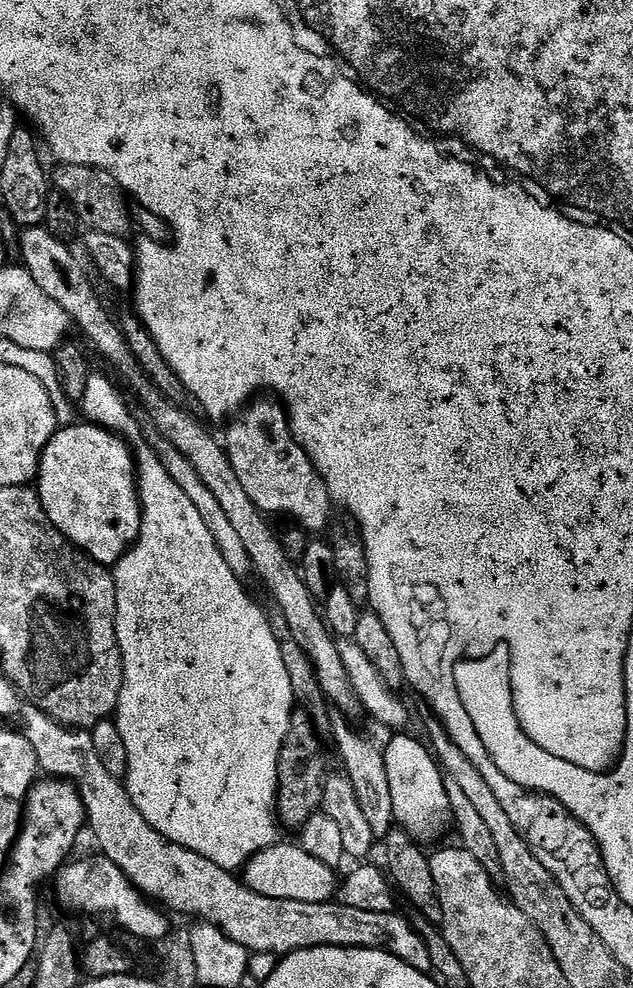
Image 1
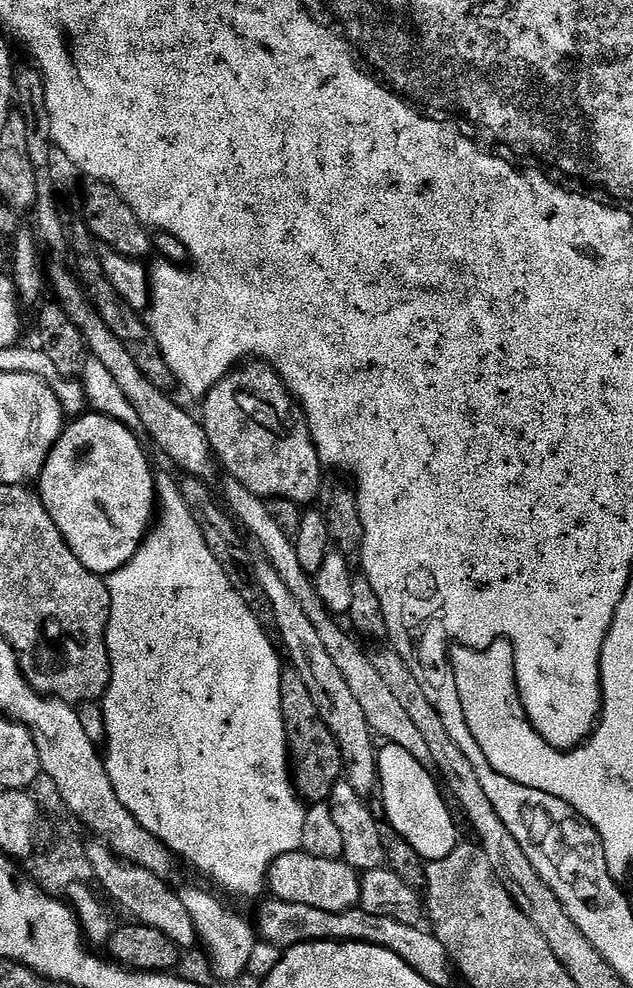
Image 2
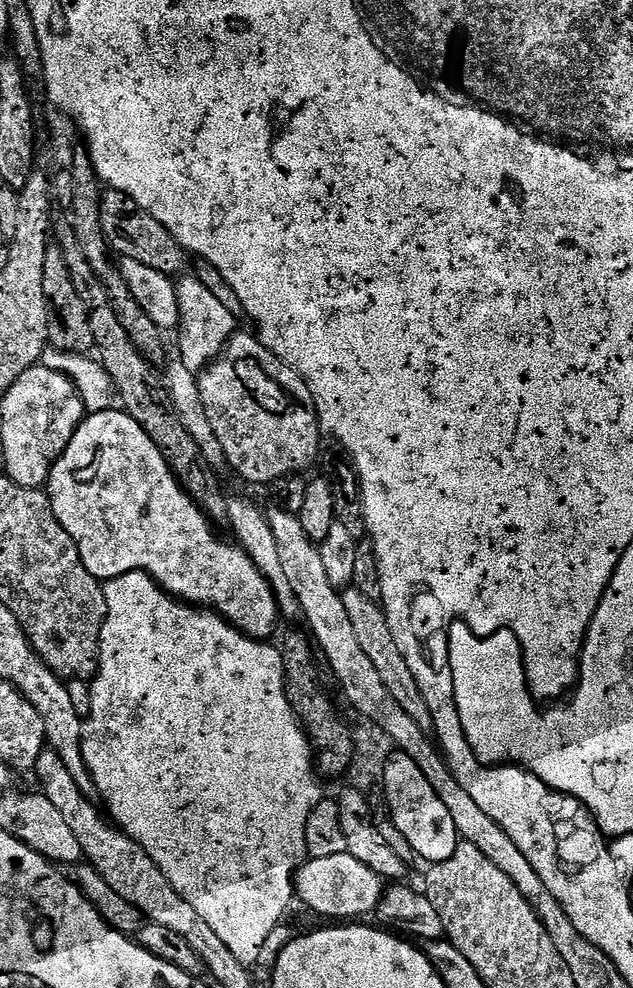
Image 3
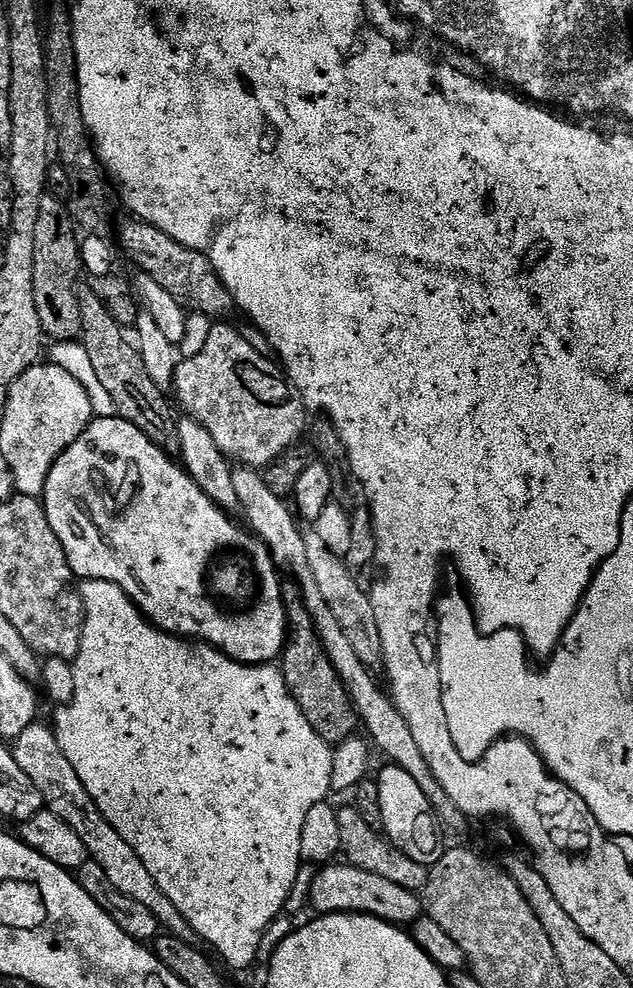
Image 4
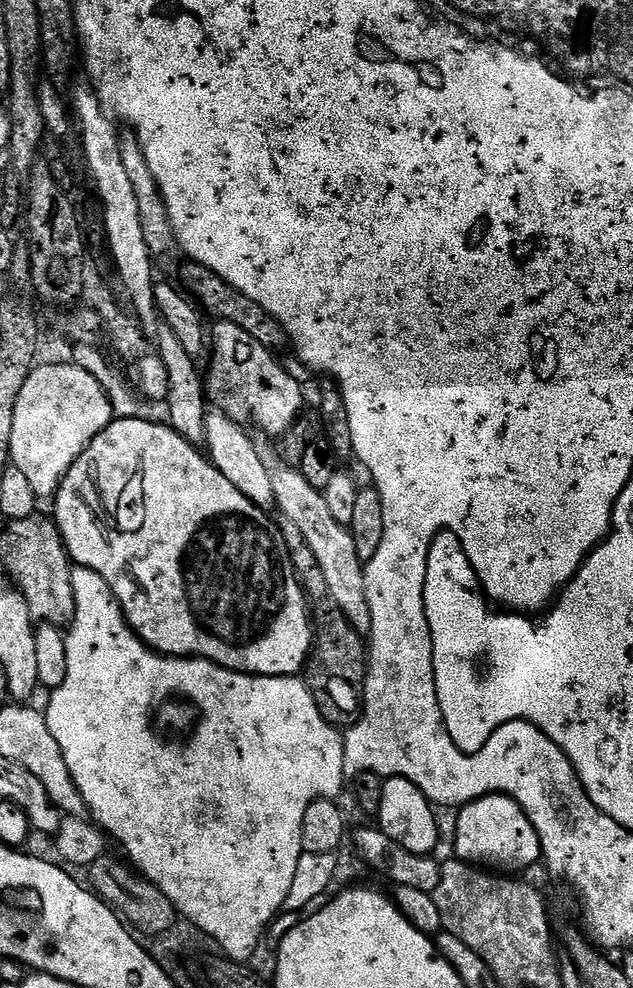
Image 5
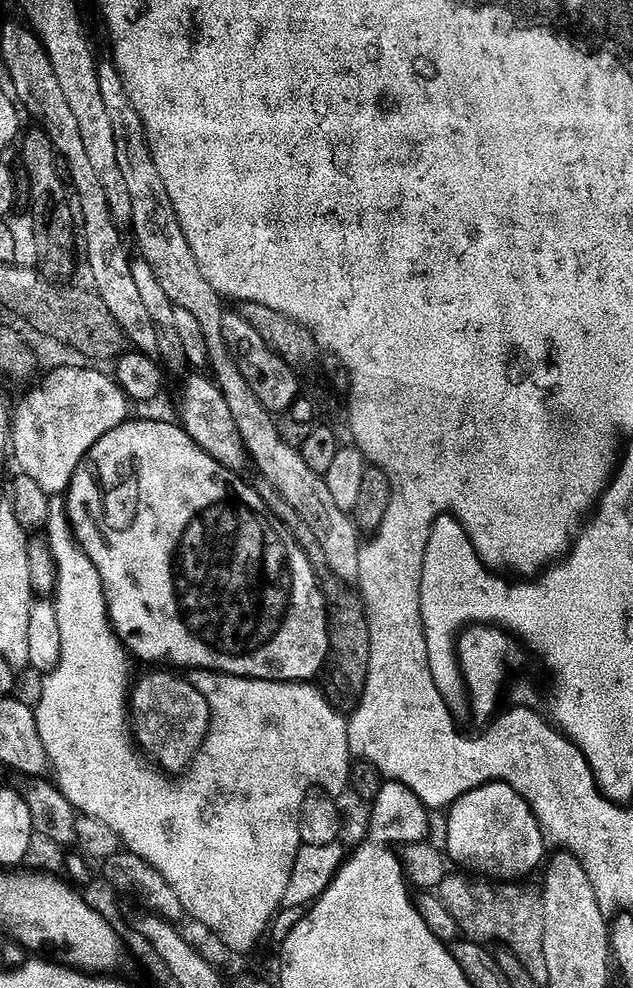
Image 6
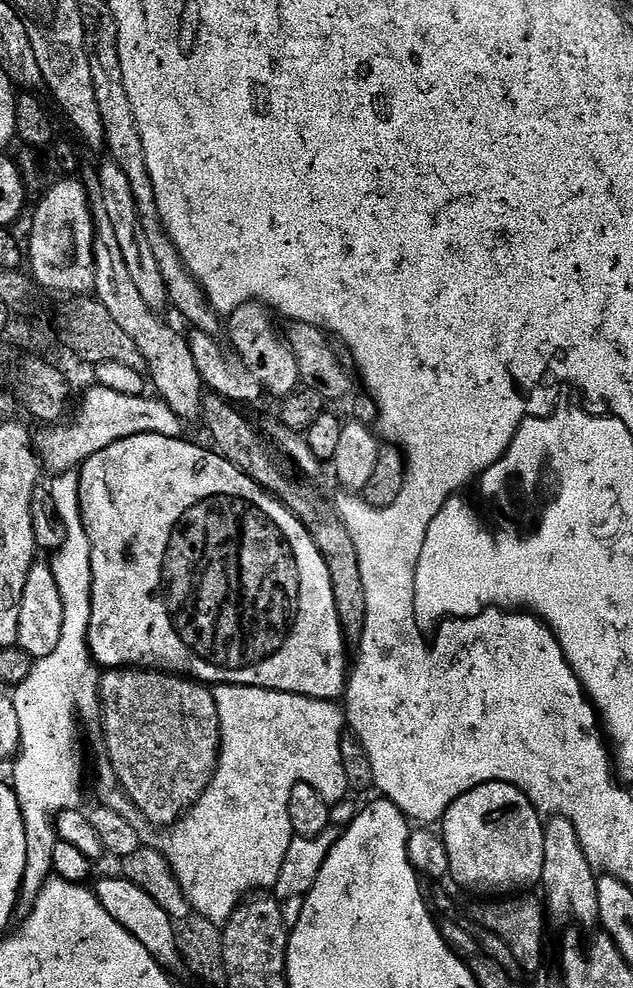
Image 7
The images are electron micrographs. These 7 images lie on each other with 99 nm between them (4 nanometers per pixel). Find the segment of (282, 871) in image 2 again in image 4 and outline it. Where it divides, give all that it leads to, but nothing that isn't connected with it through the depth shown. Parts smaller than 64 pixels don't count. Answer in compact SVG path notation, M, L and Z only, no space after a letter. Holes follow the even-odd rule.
M333 862L321 867L315 873L308 898L311 907L316 907L320 914L351 912L361 916L376 916L379 920L397 926L411 926L422 915L422 900L417 893L347 862Z

